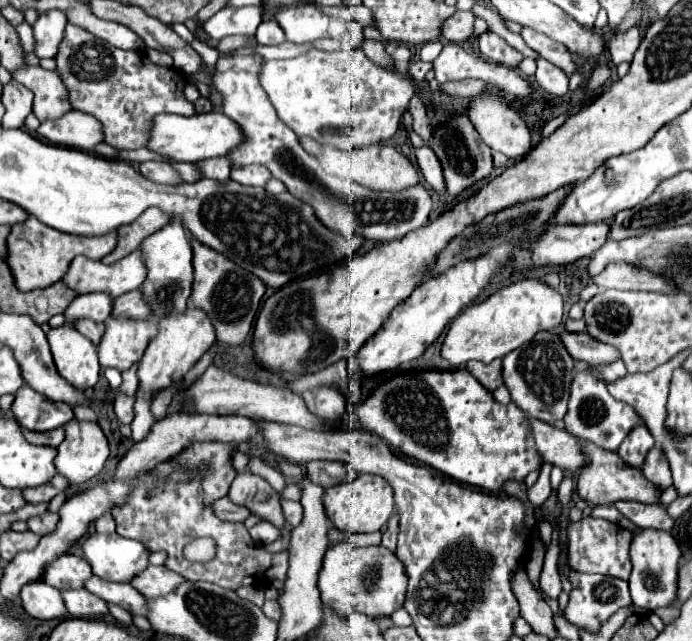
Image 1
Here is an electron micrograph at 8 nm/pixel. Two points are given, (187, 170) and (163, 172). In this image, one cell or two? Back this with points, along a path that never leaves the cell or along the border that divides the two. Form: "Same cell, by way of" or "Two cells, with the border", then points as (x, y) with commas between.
Two cells, with the border (167, 160), (167, 162), (171, 163), (172, 167), (174, 167), (174, 169), (176, 169), (176, 171), (180, 173), (185, 182)

